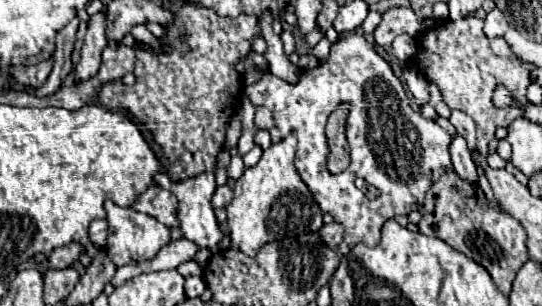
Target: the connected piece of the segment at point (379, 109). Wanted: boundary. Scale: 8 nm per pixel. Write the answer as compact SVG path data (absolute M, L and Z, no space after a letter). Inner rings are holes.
M360 32L342 34L338 42L332 44L328 60L314 70L306 70L298 84L288 84L274 74L266 74L262 82L246 86L244 92L254 106L264 106L274 114L274 126L269 130L272 143L285 138L290 130L296 130L296 170L310 188L320 210L334 216L334 222L344 226L344 238L336 250L340 258L358 242L376 246L382 224L390 218L408 214L412 204L422 204L426 190L430 190L442 170L450 166L450 154L446 150L450 134L434 120L412 110L402 82ZM340 104L350 104L346 138L352 162L342 174L332 176L326 172L328 144L324 126ZM356 178L364 178L368 184L376 186L380 196L368 200L356 188Z

